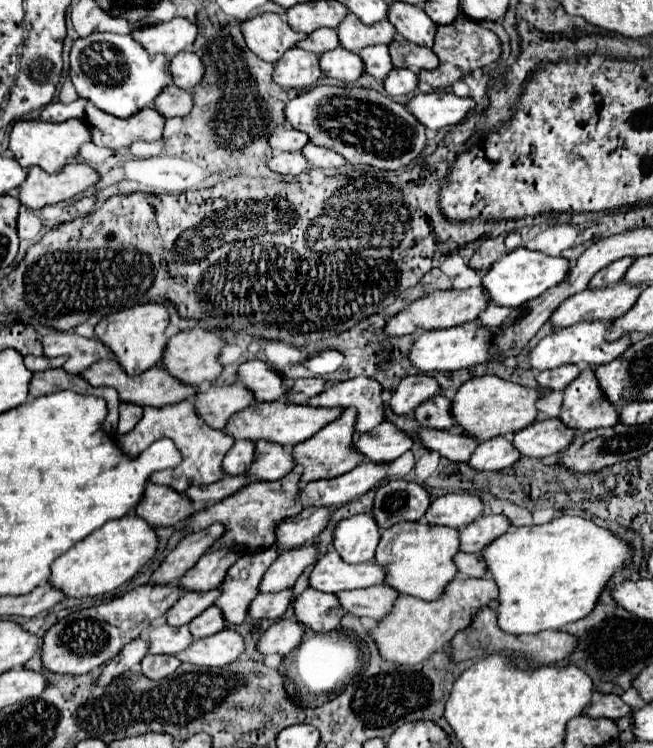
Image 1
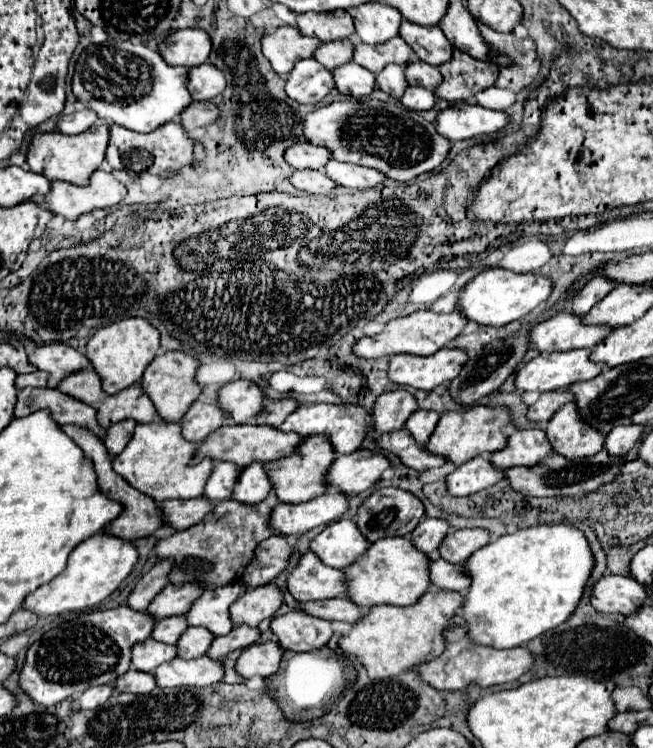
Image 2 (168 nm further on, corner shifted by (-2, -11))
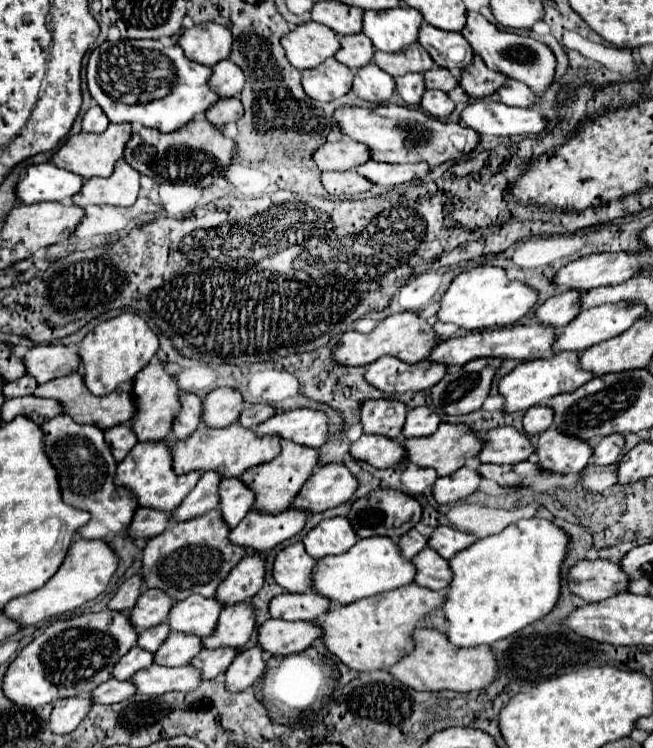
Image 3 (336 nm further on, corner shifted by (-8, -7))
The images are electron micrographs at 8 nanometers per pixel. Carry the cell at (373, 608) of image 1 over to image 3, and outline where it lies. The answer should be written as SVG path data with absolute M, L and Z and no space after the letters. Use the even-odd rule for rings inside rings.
M282 593L270 601L270 617L272 619L288 619L288 617L320 617L330 609L328 599L320 599L316 593Z

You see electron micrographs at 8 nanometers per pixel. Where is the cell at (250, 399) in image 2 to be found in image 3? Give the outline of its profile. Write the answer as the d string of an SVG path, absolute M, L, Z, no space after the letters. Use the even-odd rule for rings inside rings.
M228 387L214 389L204 397L202 421L206 427L218 427L218 429L228 427L236 423L242 407L244 407L244 401L238 391Z

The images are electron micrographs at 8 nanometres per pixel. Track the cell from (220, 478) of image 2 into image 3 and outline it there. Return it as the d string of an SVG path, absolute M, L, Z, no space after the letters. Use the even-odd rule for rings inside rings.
M214 471L202 473L196 487L172 511L172 521L182 523L182 521L200 517L200 515L216 509L216 487L218 487L218 483L220 483L220 475L216 475Z

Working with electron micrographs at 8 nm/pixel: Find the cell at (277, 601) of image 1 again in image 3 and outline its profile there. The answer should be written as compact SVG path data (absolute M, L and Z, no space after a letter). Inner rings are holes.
M222 647L220 651L204 651L202 649L198 655L194 655L190 659L188 665L198 669L200 677L204 681L208 681L208 679L222 675L228 669L228 665L232 663L232 657L236 657L236 651L238 649L232 649L232 647Z

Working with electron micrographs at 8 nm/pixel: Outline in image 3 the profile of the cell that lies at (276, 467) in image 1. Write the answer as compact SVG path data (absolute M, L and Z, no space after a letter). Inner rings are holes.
M222 479L218 487L218 497L218 509L230 529L236 527L240 519L244 519L244 515L252 509L252 495L250 491L244 491L244 487L240 487L240 479Z

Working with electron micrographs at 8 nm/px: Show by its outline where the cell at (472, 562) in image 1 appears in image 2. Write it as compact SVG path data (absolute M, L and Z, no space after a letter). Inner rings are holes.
M436 559L434 563L430 563L430 579L436 587L458 591L462 595L470 587L470 577L464 573L464 569L444 559Z

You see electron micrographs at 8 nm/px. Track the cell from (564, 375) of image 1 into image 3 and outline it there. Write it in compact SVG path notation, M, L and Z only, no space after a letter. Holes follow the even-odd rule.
M544 405L530 407L524 413L524 431L530 437L536 437L536 435L544 433L550 425L552 425L552 411L548 411L548 407L544 407Z

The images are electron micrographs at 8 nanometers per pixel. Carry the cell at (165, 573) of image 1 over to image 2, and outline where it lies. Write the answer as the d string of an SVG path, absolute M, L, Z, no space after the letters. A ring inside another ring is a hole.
M162 559L158 561L142 579L140 583L134 587L134 591L128 597L128 605L132 609L138 611L146 611L148 605L152 603L152 599L170 583L170 569L172 569L172 561L170 559Z

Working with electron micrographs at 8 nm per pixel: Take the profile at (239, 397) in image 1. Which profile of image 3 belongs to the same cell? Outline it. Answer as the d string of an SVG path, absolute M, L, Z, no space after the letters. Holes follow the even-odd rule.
M180 393L180 411L174 417L172 433L176 439L186 439L192 431L196 431L200 423L200 407L202 399L194 393Z

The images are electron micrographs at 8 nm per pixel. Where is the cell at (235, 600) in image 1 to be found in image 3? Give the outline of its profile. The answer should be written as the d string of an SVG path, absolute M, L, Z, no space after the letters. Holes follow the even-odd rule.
M190 595L184 601L172 605L168 613L168 627L176 633L188 633L204 637L212 627L216 627L216 619L222 611L222 605L214 599L204 599L200 595Z

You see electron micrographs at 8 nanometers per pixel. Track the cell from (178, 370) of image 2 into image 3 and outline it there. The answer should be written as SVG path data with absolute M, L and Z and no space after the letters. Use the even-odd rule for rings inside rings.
M146 365L136 377L134 377L134 399L136 399L136 413L132 417L132 431L136 433L138 441L164 441L172 433L172 419L174 413L180 409L178 401L180 389L176 385L176 379L170 377L164 371L164 365Z

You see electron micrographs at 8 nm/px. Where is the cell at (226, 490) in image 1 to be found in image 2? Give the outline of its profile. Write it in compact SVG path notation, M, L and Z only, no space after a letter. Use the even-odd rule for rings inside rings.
M198 497L198 499L186 499L186 501L180 501L180 499L166 501L166 503L160 503L160 507L166 515L168 525L176 529L188 529L194 523L200 523L206 515L210 515L216 503L210 499Z

